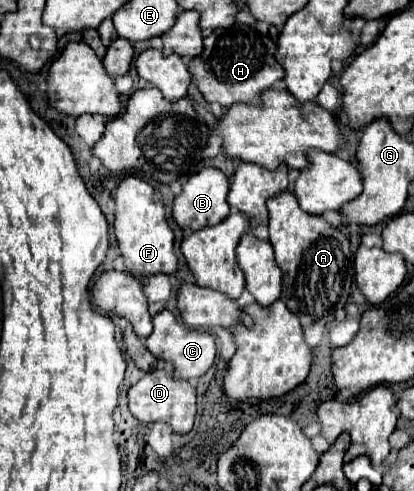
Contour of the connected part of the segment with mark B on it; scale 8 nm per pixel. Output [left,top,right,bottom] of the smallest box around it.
[173,168,231,230]

